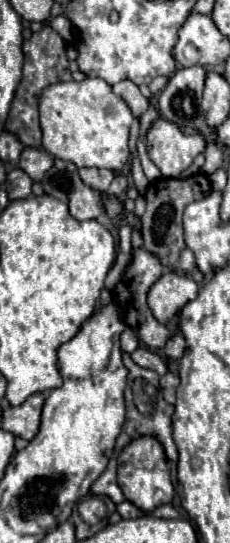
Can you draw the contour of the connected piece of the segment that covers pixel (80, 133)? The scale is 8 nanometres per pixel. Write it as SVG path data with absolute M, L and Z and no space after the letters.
M84 78L82 82L60 82L48 86L40 96L40 128L42 128L42 148L62 160L74 162L78 168L92 166L92 168L108 168L120 170L128 158L128 130L134 116L126 102L112 92L112 86L102 78Z

